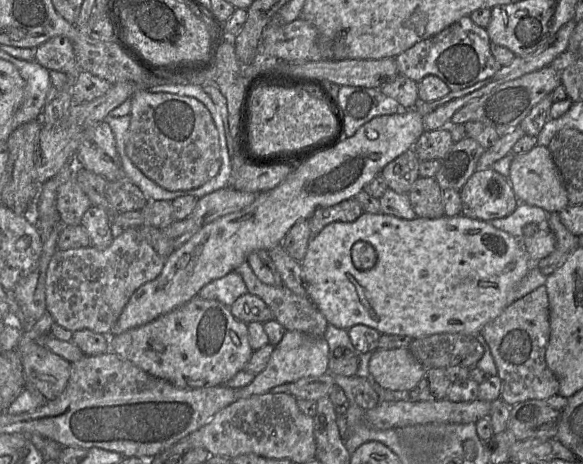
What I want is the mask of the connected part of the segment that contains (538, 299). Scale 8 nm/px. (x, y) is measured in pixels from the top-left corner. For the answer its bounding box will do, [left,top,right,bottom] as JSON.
[480,285,559,406]

